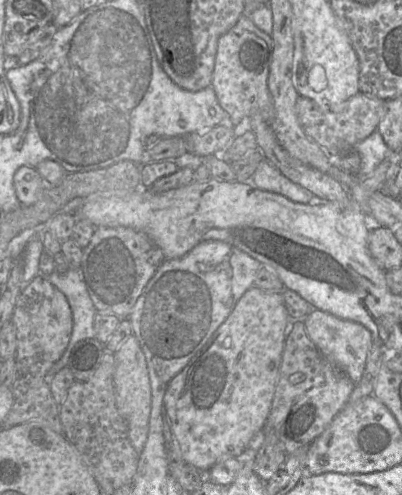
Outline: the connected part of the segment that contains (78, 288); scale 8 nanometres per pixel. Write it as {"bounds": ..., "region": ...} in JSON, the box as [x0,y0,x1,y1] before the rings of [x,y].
{"bounds":[45,267,97,384],"region":[[[81,267],[69,268],[64,274],[53,272],[50,275],[45,275],[45,277],[66,296],[73,321],[73,329],[67,348],[62,357],[53,364],[46,375],[46,380],[50,384],[55,374],[68,366],[71,351],[76,343],[83,339],[95,337],[94,317],[97,310],[88,293]]]}

